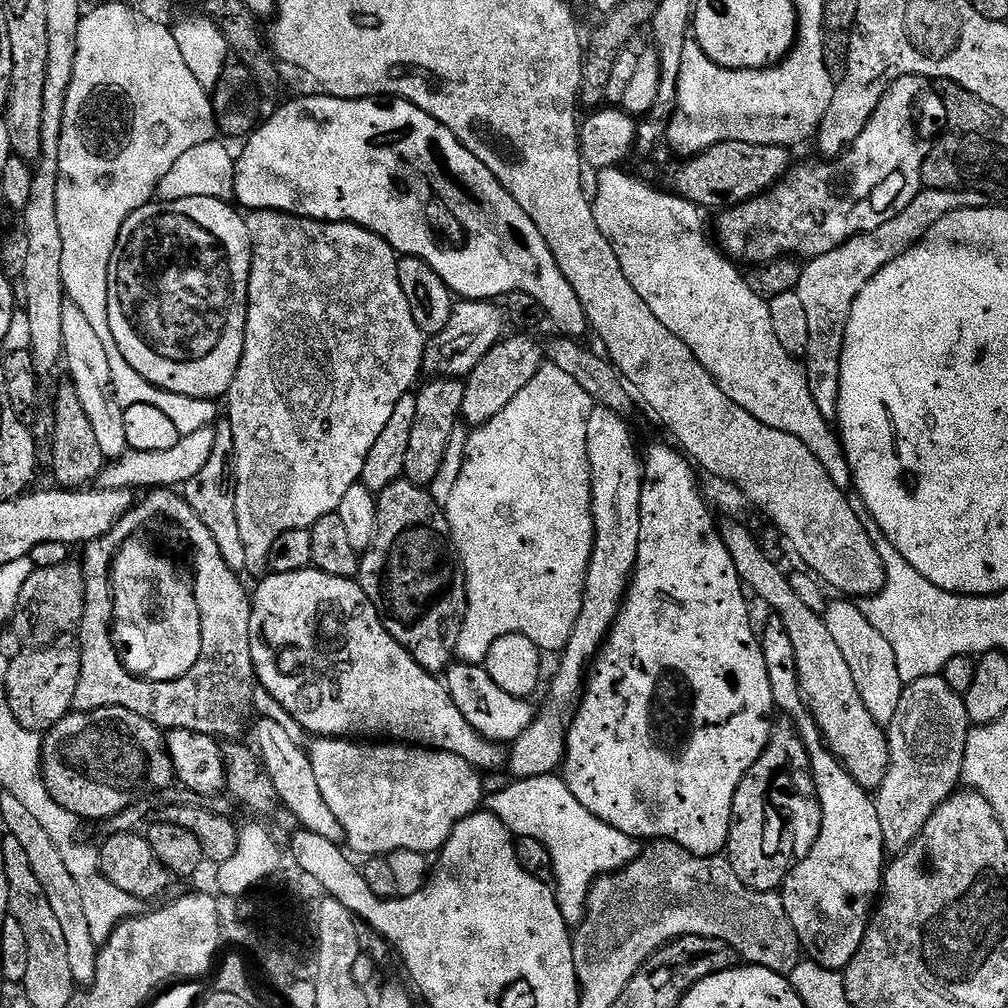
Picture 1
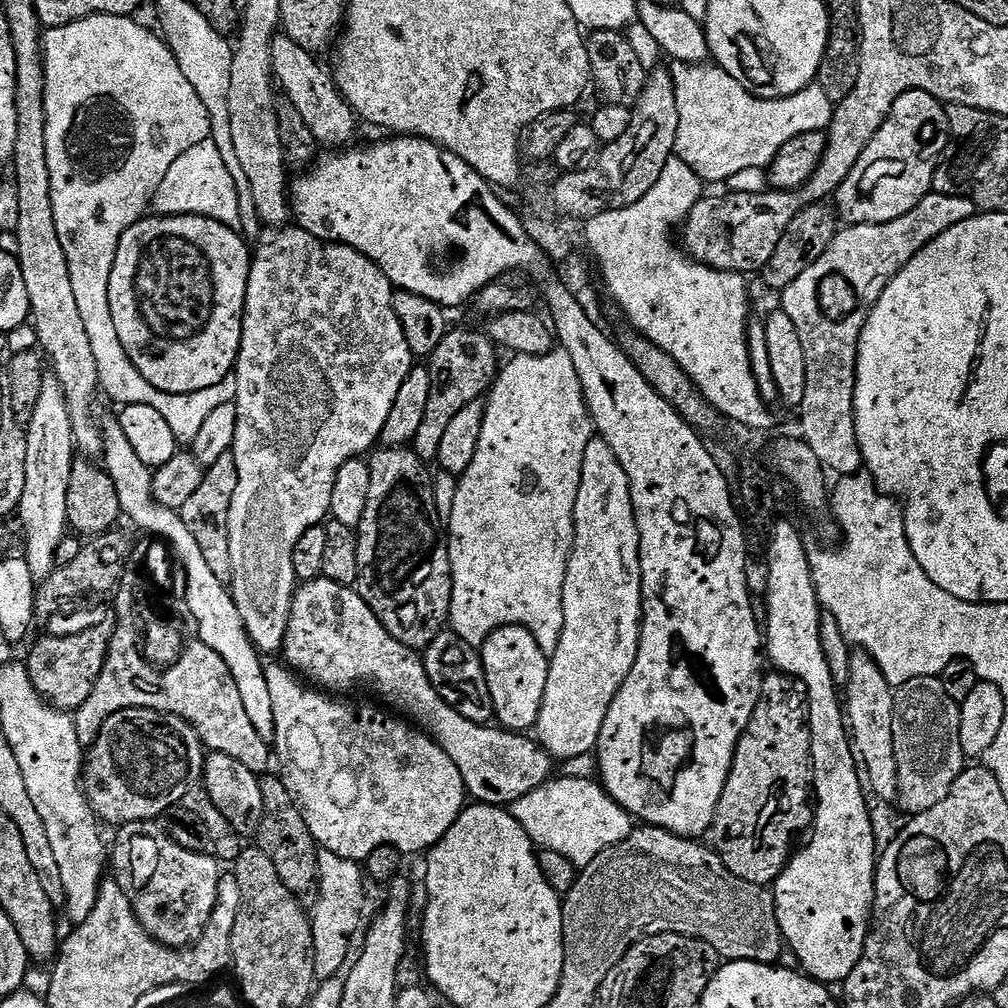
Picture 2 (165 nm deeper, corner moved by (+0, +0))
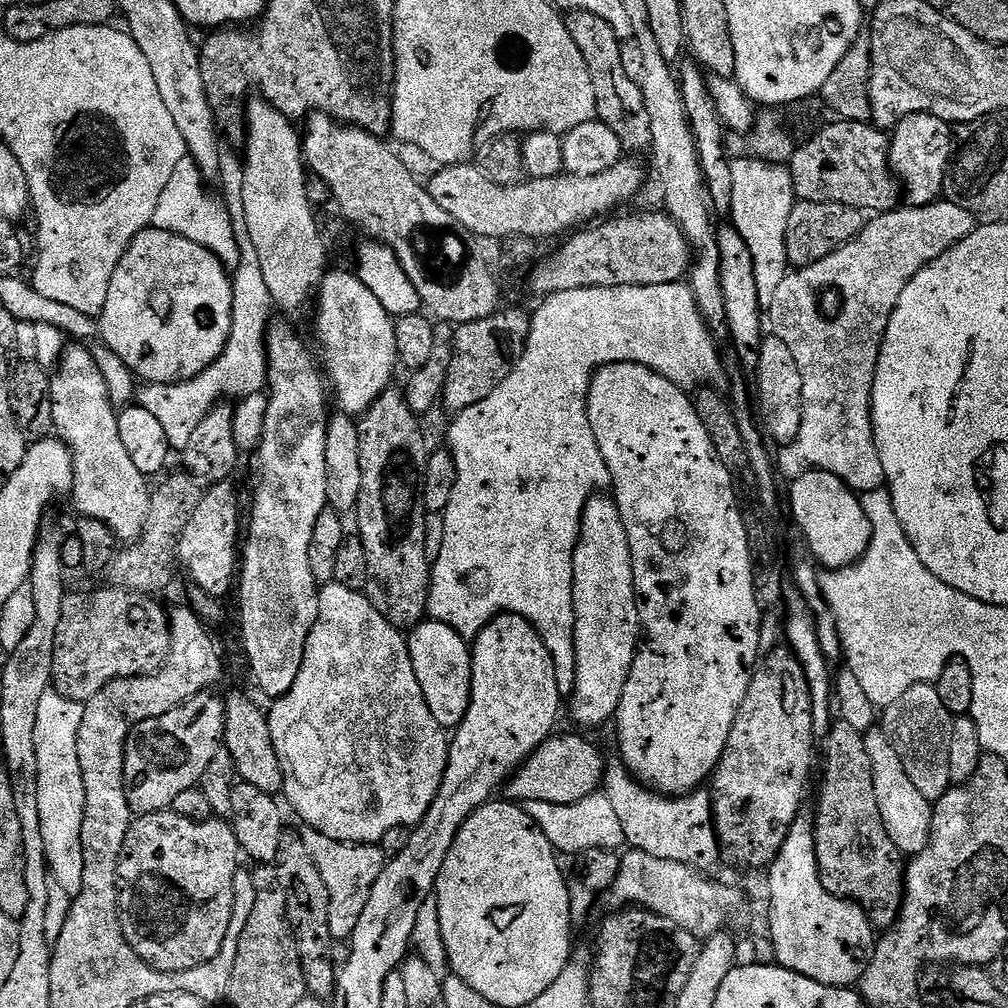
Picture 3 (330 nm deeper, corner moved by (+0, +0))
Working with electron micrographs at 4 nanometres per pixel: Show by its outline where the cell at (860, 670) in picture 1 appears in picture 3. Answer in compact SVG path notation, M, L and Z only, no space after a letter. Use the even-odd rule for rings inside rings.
M883 730L864 733L864 741L866 754L870 757L870 770L874 774L878 810L882 814L886 834L890 834L890 842L894 842L894 846L898 846L898 850L905 854L921 852L930 838L933 801L922 798L922 794L914 787L914 782L910 782L910 774L906 774L906 766L902 766L902 758L898 758L894 742L890 742Z

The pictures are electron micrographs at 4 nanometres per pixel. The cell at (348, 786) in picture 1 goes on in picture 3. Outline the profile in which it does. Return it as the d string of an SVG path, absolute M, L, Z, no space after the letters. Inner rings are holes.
M333 582L323 585L323 587L319 589L318 595L320 598L318 602L318 618L314 622L314 630L310 630L310 638L306 642L306 650L302 658L302 670L298 670L298 678L294 678L294 686L290 686L290 690L286 695L275 697L275 699L271 701L272 709L269 707L266 712L268 725L270 726L270 738L274 742L274 750L278 754L278 762L280 763L280 769L284 775L284 791L282 796L283 799L288 799L289 806L305 820L303 823L307 825L307 827L326 834L326 838L334 838L335 840L346 842L347 844L379 845L380 839L386 834L386 830L390 830L394 826L415 826L419 824L420 819L426 814L426 810L430 810L430 806L438 794L438 786L442 786L442 778L446 774L450 736L445 728L436 721L434 714L430 714L430 706L426 706L426 698L422 694L422 686L418 686L418 674L414 674L414 666L410 662L410 650L408 649L405 633L401 631L401 629L395 628L395 626L368 601L367 595L365 595L364 592L355 592L346 586Z

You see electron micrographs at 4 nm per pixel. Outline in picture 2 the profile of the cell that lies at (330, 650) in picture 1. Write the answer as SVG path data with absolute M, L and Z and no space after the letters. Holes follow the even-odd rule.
M323 578L303 581L292 598L290 626L284 639L282 656L285 656L283 659L287 667L303 677L309 685L325 693L348 694L344 692L350 691L351 688L373 688L393 713L407 718L419 731L426 733L435 744L442 746L442 750L446 750L450 762L454 762L454 766L458 766L458 774L462 774L465 793L473 801L510 806L518 802L518 798L526 798L526 794L538 790L538 786L553 779L554 761L531 735L510 732L499 726L475 724L470 722L470 718L462 718L462 714L458 714L458 710L454 710L450 702L446 702L430 682L421 653L398 642L398 638L394 638L390 630L382 626L374 610L366 606L366 602L355 587L330 582Z

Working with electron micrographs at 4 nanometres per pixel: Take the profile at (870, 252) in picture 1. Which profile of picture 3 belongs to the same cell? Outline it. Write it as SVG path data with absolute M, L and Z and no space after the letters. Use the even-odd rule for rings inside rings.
M943 198L937 200L935 204L900 206L891 212L873 215L865 223L862 231L849 244L844 244L834 254L822 258L822 262L814 262L814 266L789 271L782 286L774 293L773 304L770 307L770 313L772 313L770 328L775 335L782 338L782 342L786 342L786 346L790 346L790 351L794 353L794 362L798 362L798 371L802 374L802 430L800 431L798 449L800 448L805 462L808 463L805 465L842 478L842 482L846 482L846 486L857 494L873 492L885 487L882 458L878 458L878 446L872 429L872 391L878 370L878 354L882 350L884 331L890 322L890 314L894 314L894 306L898 306L898 298L902 294L902 290L906 290L906 286L910 286L910 278L914 278L914 274L918 274L918 270L922 270L930 262L934 262L934 258L944 254L950 246L962 242L962 238L969 236L977 227L978 221L972 217L970 210L962 210L962 206L954 206L954 202Z

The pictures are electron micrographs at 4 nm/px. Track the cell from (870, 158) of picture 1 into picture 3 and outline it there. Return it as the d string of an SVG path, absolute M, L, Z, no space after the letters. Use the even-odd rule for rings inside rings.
M919 112L902 118L890 136L888 163L902 185L903 195L908 196L907 203L935 204L941 199L944 190L944 176L954 159L954 128L934 114ZM953 132L953 136L952 136ZM953 140L953 144L952 144Z

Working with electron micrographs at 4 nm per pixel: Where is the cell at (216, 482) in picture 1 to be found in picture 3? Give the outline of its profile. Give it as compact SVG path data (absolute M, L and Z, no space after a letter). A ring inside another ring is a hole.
M231 479L218 480L205 491L202 502L198 502L198 510L190 514L190 522L186 530L182 530L180 539L178 560L183 571L184 568L188 571L189 578L196 583L195 587L199 591L213 598L224 598L231 588L233 591L234 583L238 578L238 543L242 536L242 516L240 520L240 496L232 483Z

